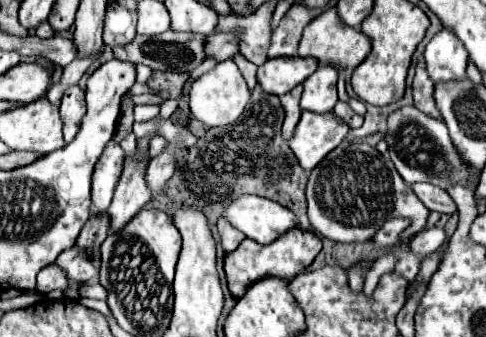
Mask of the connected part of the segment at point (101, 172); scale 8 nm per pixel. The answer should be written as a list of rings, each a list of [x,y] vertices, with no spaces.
[[[111,140],[105,146],[99,162],[95,164],[95,172],[93,172],[93,190],[91,190],[93,194],[91,212],[93,214],[105,212],[107,206],[111,204],[115,186],[119,182],[119,174],[123,170],[123,160],[125,160],[125,152],[115,140]]]

